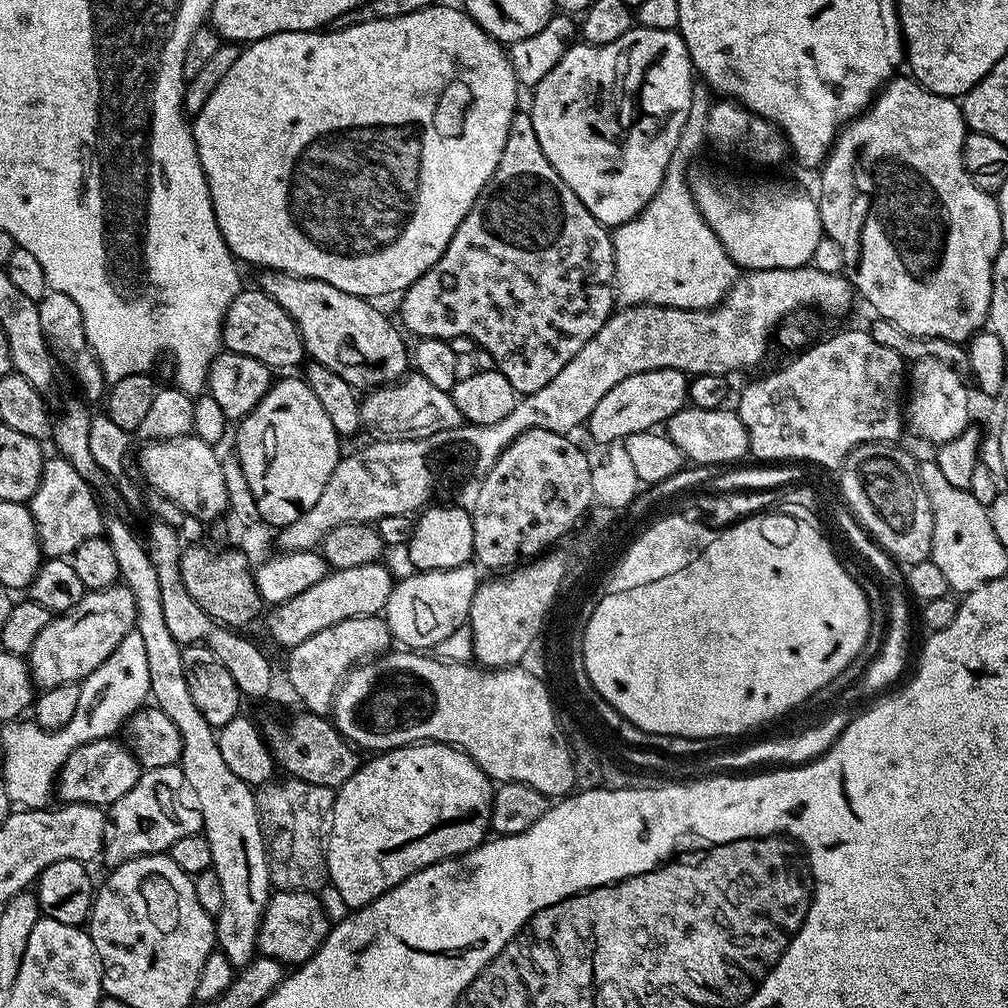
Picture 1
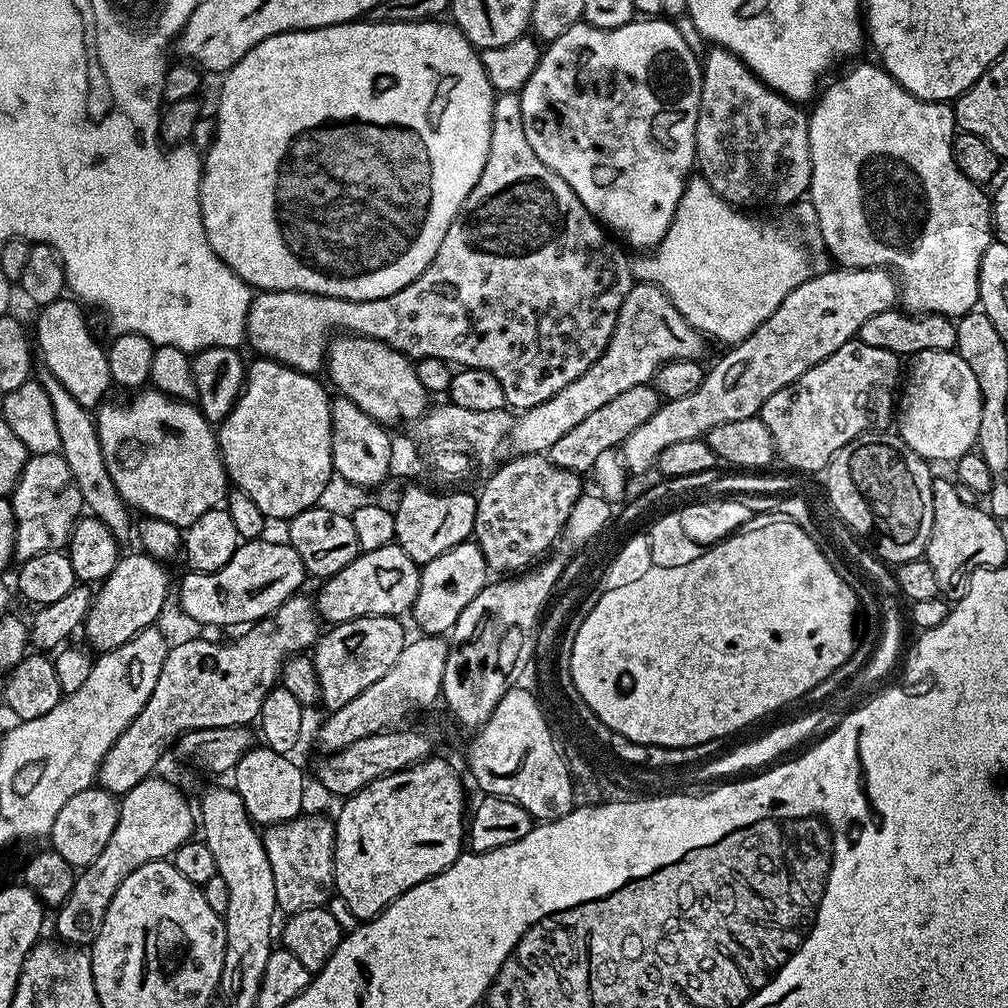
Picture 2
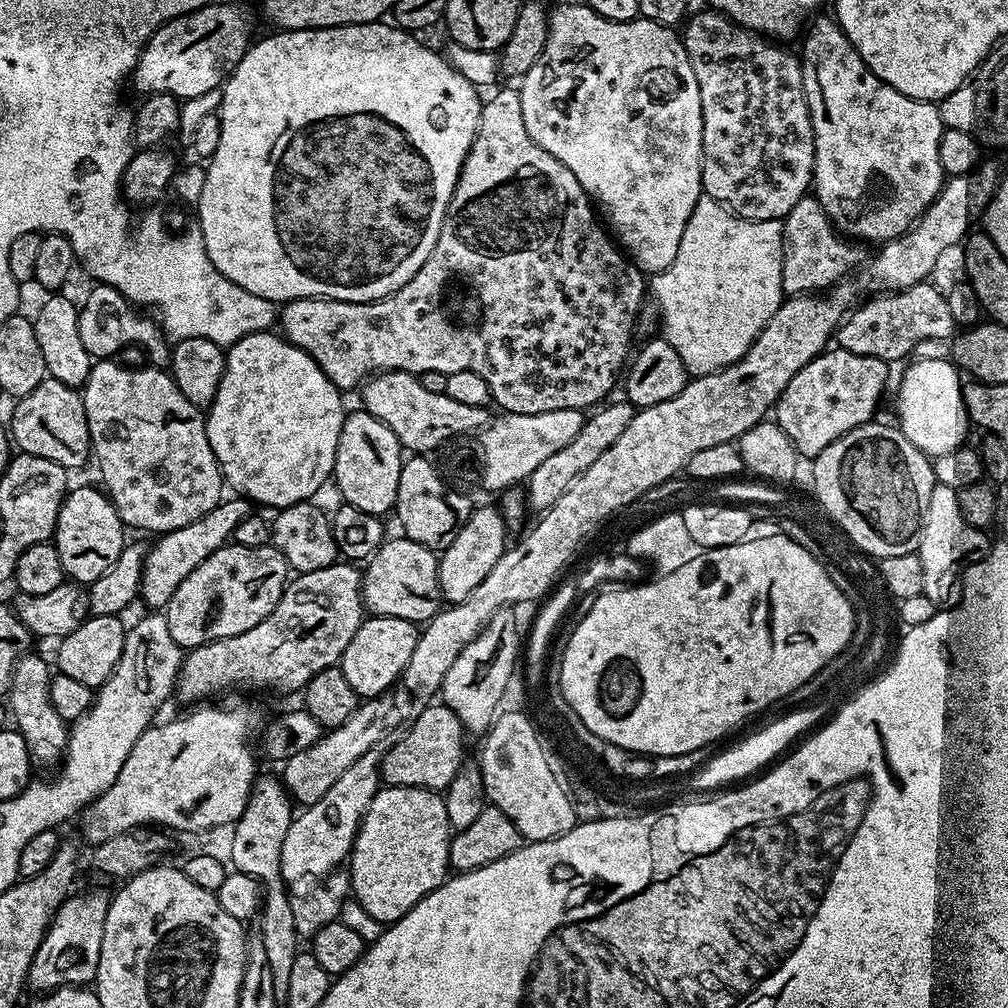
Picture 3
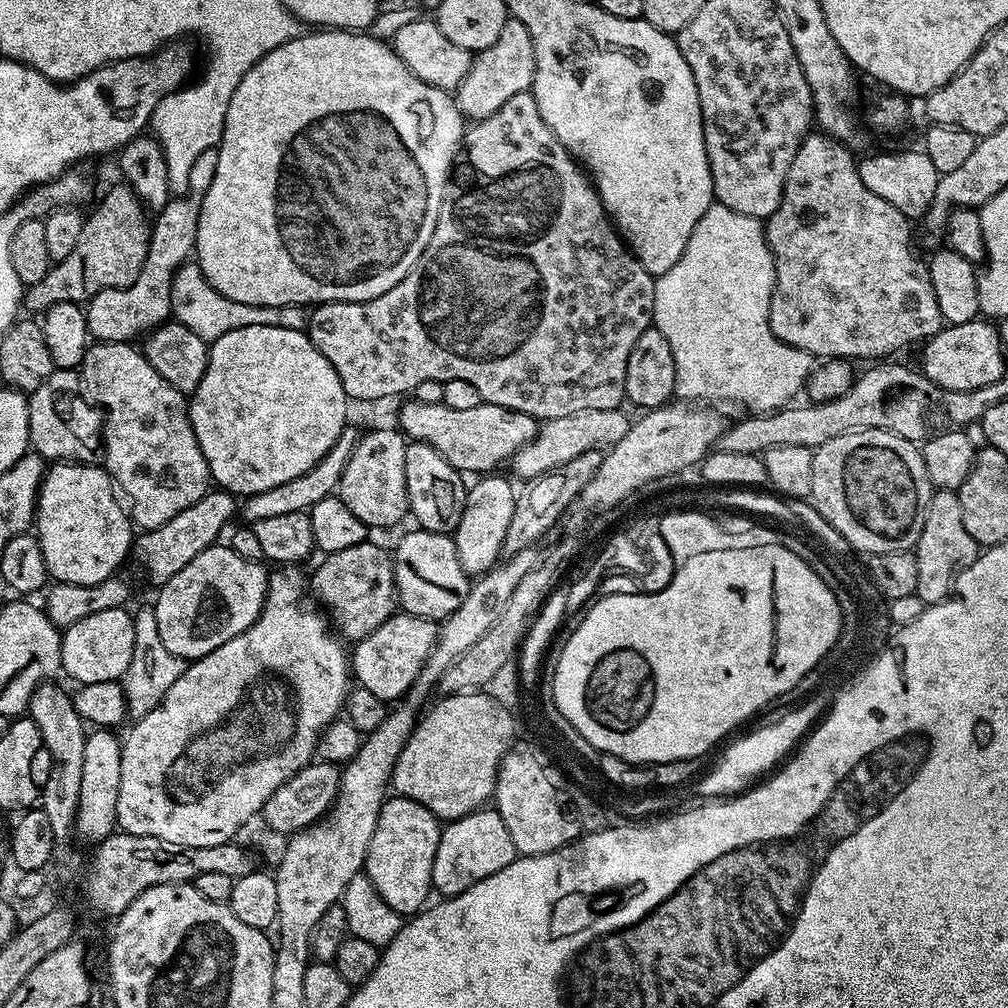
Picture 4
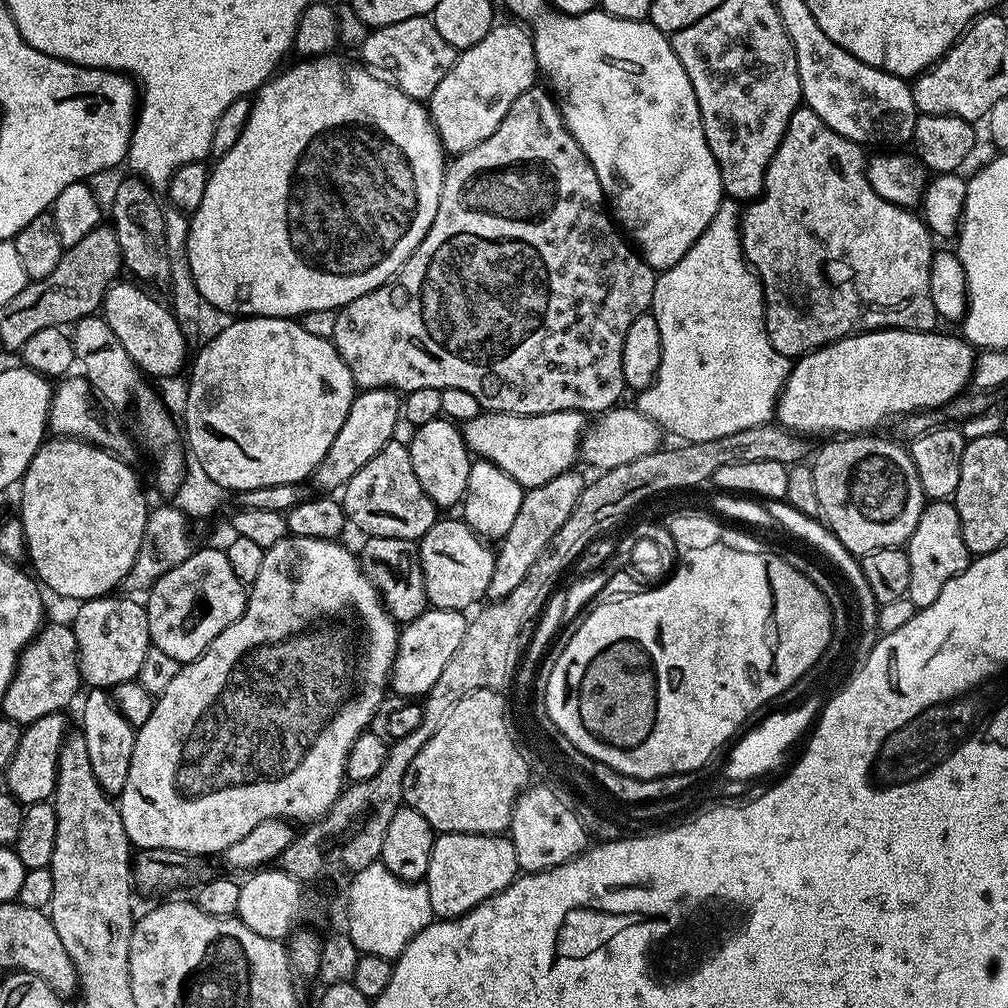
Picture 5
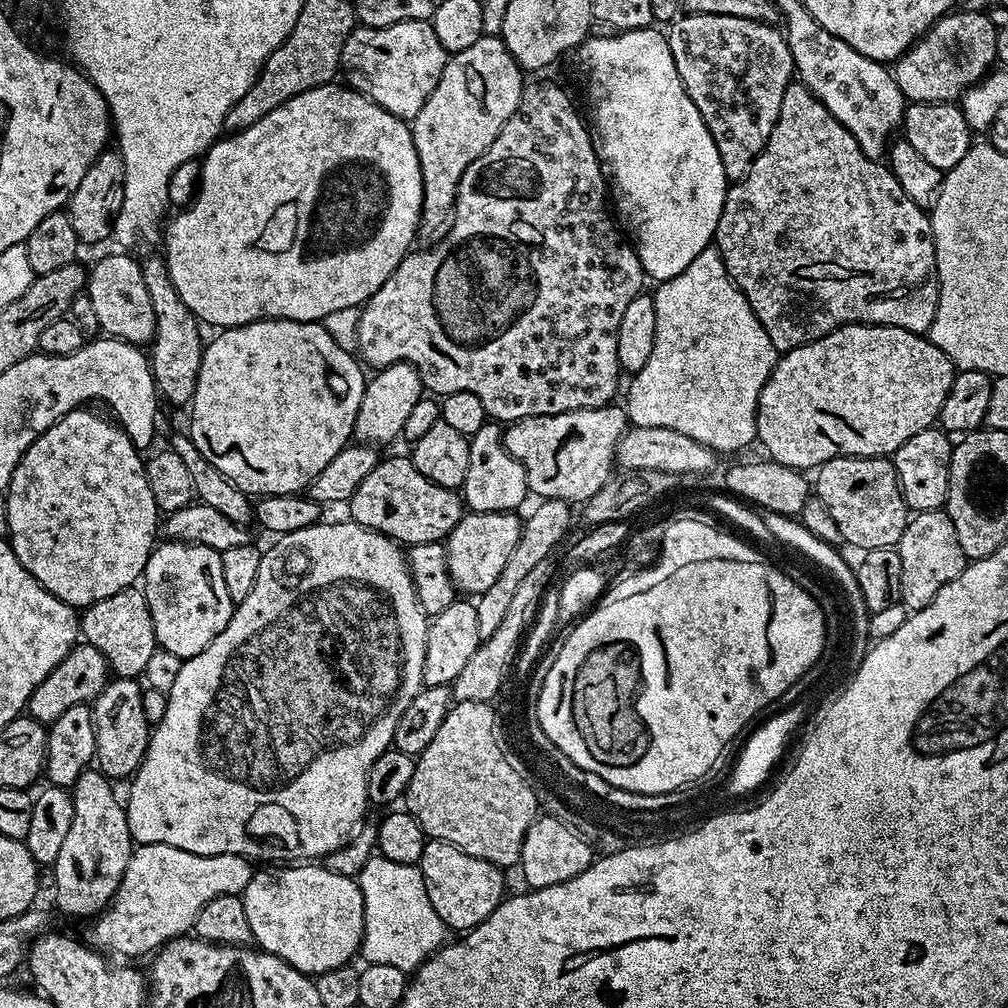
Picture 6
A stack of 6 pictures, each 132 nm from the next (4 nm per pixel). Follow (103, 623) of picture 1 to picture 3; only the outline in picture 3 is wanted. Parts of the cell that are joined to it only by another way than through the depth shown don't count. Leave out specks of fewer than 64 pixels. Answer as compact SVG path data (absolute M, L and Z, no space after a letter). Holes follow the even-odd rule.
M221 499L220 504L214 506L210 514L198 518L198 522L190 522L190 526L182 526L173 532L163 533L157 539L160 541L153 548L147 549L144 558L144 573L140 579L139 599L145 600L152 607L149 609L167 609L170 598L174 598L174 590L182 586L186 574L190 574L190 570L198 570L198 566L202 566L202 562L206 562L210 554L214 554L229 543L232 540L232 531L238 526L238 522L242 522L242 518L253 515L253 505L247 499L228 499Z

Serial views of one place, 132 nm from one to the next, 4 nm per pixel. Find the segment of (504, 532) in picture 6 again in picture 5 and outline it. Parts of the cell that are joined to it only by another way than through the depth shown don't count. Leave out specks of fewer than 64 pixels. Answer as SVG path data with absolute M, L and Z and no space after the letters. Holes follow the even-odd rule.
M436 519L434 526L430 526L430 530L426 530L424 537L419 540L418 547L422 578L426 582L426 594L431 607L458 612L468 610L471 604L479 605L487 597L496 554L463 519Z

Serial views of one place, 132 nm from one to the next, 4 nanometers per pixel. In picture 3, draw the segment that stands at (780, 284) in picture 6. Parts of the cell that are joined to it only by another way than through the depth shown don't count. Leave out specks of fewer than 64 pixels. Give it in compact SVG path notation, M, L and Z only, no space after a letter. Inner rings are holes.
M806 194L802 197L794 206L794 210L790 210L790 214L784 217L782 223L784 225L782 286L788 296L803 296L827 290L832 285L840 283L853 271L852 264L861 263L860 252L856 249L859 247L836 231L815 195ZM925 282L901 292L886 292L865 299L840 325L834 340L839 347L850 350L850 354L866 354L870 358L895 362L900 356L900 344L912 348L927 340L951 341L957 332L958 325L947 295L943 291L940 293L932 282Z

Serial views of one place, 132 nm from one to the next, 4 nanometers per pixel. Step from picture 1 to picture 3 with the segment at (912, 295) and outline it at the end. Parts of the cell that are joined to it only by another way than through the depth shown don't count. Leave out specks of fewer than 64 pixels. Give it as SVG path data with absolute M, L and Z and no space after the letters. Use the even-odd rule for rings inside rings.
M819 16L815 17L816 25L803 33L804 49L798 52L814 130L814 195L837 232L856 242L869 240L883 246L908 231L940 193L946 177L942 162L938 162L938 142L945 126L933 101L915 100L882 82L862 62L833 17Z

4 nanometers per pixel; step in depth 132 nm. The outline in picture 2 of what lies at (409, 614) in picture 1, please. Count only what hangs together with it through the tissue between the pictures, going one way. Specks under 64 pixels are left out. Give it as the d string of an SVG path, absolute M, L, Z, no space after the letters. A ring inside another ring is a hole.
M465 542L438 554L429 564L420 569L418 598L412 604L411 615L416 616L416 624L421 633L438 636L451 633L458 622L458 614L489 583L490 571L482 550L475 542Z

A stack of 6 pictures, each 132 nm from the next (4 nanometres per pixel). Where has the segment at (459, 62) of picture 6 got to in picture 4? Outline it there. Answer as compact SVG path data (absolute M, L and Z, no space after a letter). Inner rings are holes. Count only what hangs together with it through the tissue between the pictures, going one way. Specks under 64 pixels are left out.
M510 18L502 26L498 42L494 42L494 46L486 46L486 50L475 53L466 78L462 78L460 87L455 89L454 99L469 121L484 120L490 114L494 114L498 106L502 106L509 98L514 98L514 94L529 91L535 73L536 59L530 30L526 30L522 22Z

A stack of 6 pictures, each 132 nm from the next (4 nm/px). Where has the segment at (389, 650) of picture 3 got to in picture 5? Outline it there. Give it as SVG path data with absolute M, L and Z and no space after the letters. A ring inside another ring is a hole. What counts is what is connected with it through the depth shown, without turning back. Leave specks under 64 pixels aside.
M429 607L427 612L403 625L398 632L398 651L390 677L391 691L397 696L409 698L427 696L434 682L438 682L438 677L442 675L446 662L454 658L454 650L462 646L468 622L469 617L463 611Z

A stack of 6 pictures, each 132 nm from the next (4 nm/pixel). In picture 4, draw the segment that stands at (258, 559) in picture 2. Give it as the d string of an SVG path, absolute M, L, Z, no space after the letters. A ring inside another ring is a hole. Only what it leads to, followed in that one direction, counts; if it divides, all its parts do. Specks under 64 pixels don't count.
M213 546L202 550L202 554L198 554L198 558L194 558L194 562L182 566L182 570L178 570L178 574L174 574L174 578L170 578L165 584L159 585L154 601L156 609L156 621L158 622L158 634L162 634L162 643L165 644L166 650L170 650L170 654L178 654L186 662L199 660L200 657L210 654L218 646L222 646L226 642L230 642L230 638L234 638L238 634L242 634L255 622L260 616L260 612L264 608L264 600L268 597L268 577L269 569L264 569L265 565L259 560L247 560L242 558L242 554L234 554L234 550L230 546Z

